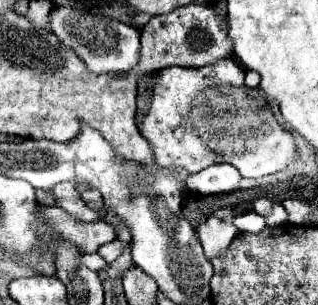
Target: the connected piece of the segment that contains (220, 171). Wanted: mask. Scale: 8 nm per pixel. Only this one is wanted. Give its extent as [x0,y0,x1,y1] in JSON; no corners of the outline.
[187,164,241,194]

